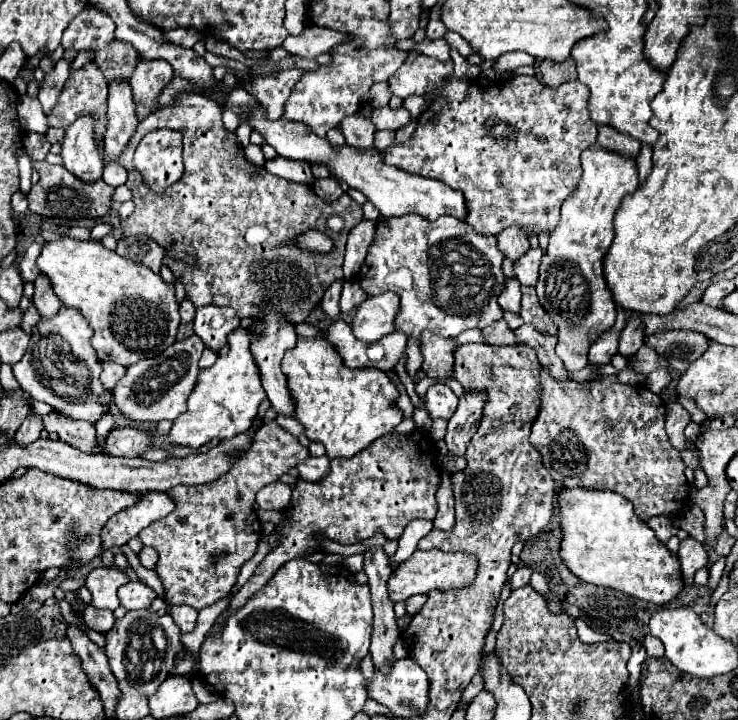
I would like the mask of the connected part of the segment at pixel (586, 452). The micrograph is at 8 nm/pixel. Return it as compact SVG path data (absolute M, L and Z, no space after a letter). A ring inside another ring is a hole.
M541 366L539 370L539 386L541 386L541 406L539 406L539 414L531 426L531 444L537 448L537 452L541 454L541 460L543 460L543 466L549 470L549 474L553 476L553 480L565 488L593 488L593 490L613 490L621 496L625 496L633 506L635 506L635 512L639 514L641 520L649 520L649 516L657 516L657 514L679 514L683 510L683 506L689 502L689 488L687 488L687 480L685 480L685 462L681 460L681 454L669 444L667 440L667 434L665 434L665 406L663 406L663 400L653 394L651 390L647 388L639 388L637 394L635 394L635 386L627 386L627 384L621 384L617 380L617 376L601 376L599 380L591 380L585 384L579 384L579 382L571 382L571 380L555 380L549 372L547 366Z

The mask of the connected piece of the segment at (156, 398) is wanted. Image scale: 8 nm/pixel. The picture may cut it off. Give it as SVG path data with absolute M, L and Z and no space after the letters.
M191 334L177 344L169 346L161 358L145 358L127 368L125 378L113 388L113 402L133 422L159 422L175 420L187 410L187 396L193 392L199 378L199 358L205 344L199 336Z

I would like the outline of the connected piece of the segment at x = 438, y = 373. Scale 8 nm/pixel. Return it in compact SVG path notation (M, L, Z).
M425 334L421 338L423 370L431 378L451 378L453 372L453 340L451 338L433 338Z

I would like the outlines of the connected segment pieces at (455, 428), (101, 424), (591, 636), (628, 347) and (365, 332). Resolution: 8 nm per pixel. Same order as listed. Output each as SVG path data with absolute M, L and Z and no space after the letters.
M465 392L465 396L459 400L459 406L449 420L447 434L443 438L451 456L463 456L465 454L467 442L477 432L483 402L485 402L485 396L477 394L477 392Z
M111 413L105 414L95 425L97 439L99 442L99 446L102 447L109 430L112 428L114 424L114 418Z
M575 620L577 622L577 632L579 632L579 638L581 638L581 642L609 642L609 640L613 640L611 636L607 634L599 634L599 632L593 632L585 622L579 622L579 620Z
M631 312L631 318L619 340L619 354L623 354L623 356L635 354L643 346L643 338L645 338L645 330L643 330L643 322L641 322L641 314Z
M395 292L369 296L357 306L351 322L353 334L363 342L375 342L393 332L393 320L399 312L399 298Z

